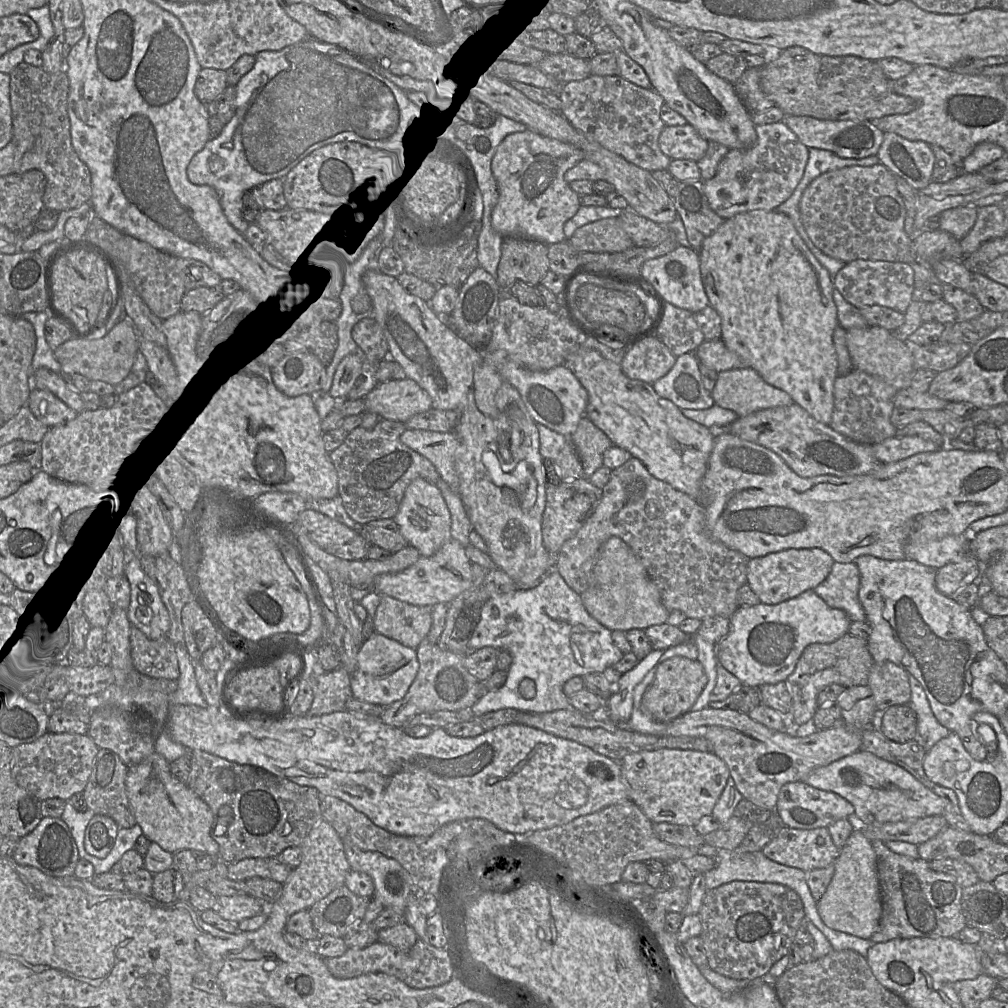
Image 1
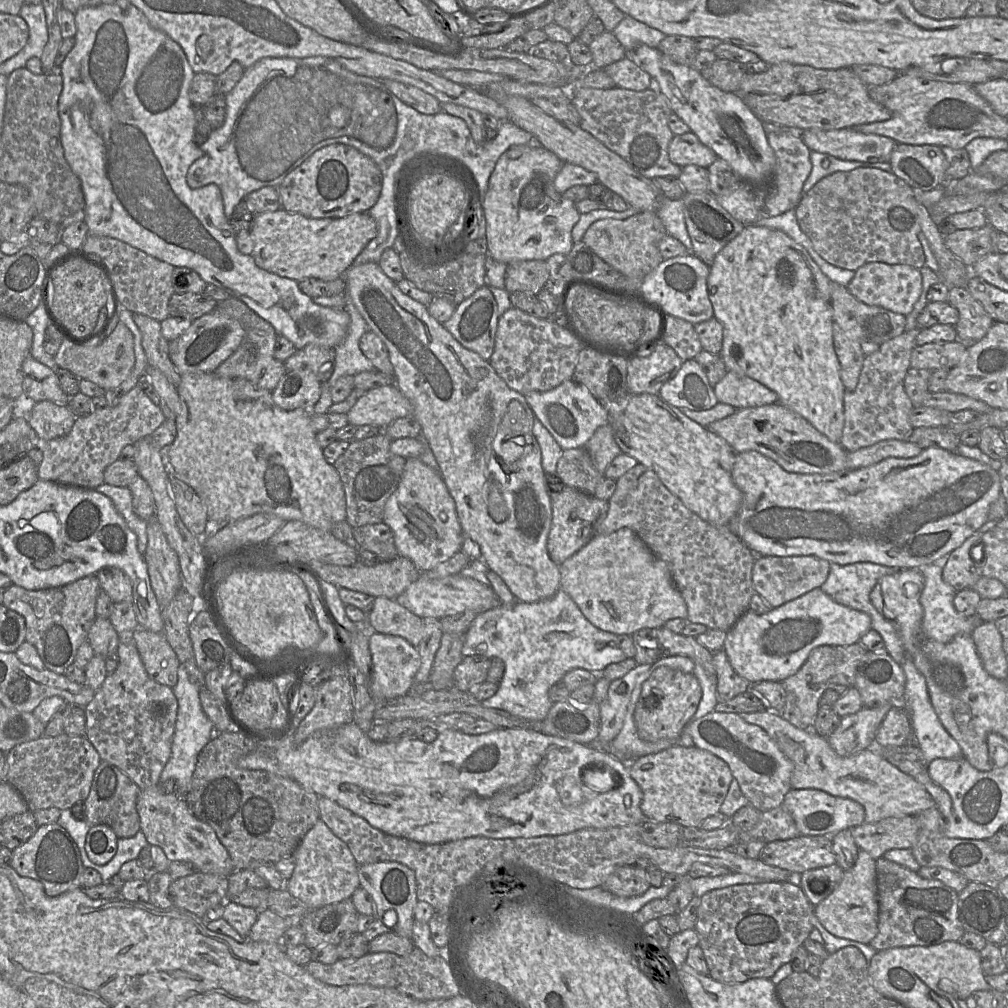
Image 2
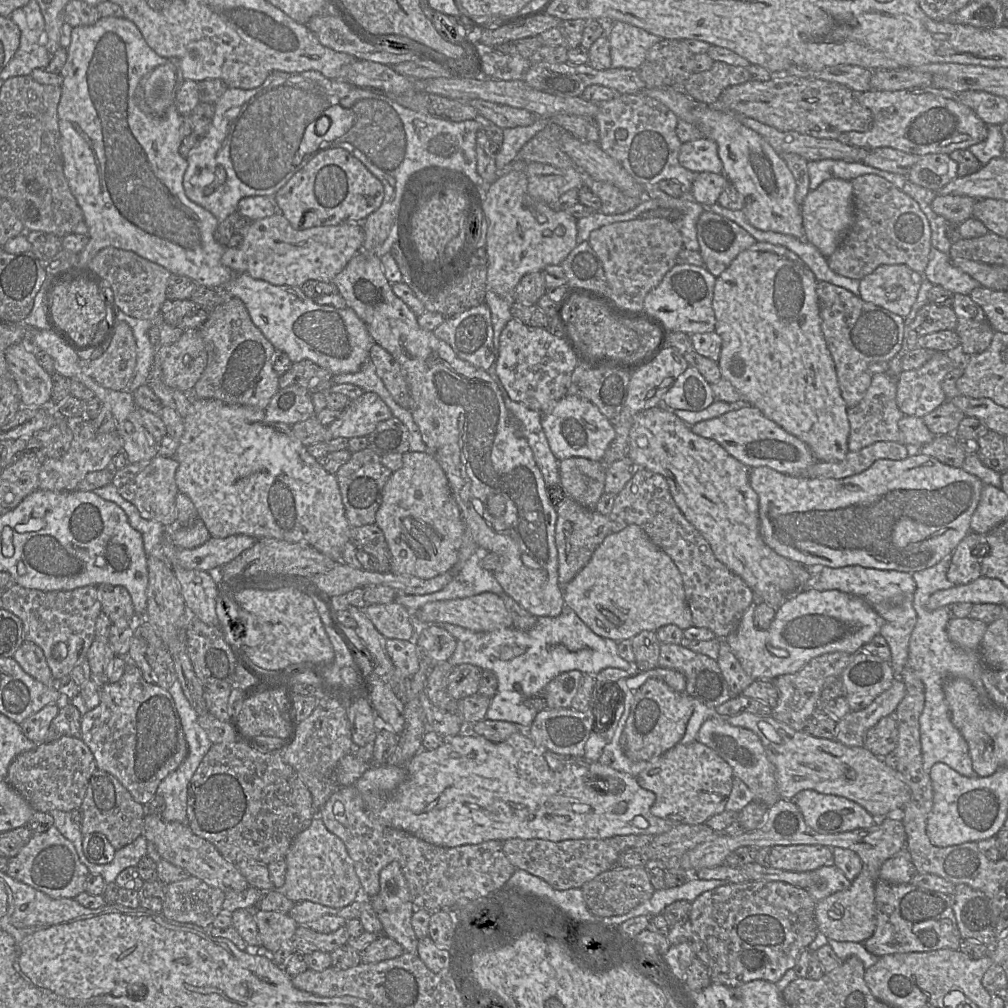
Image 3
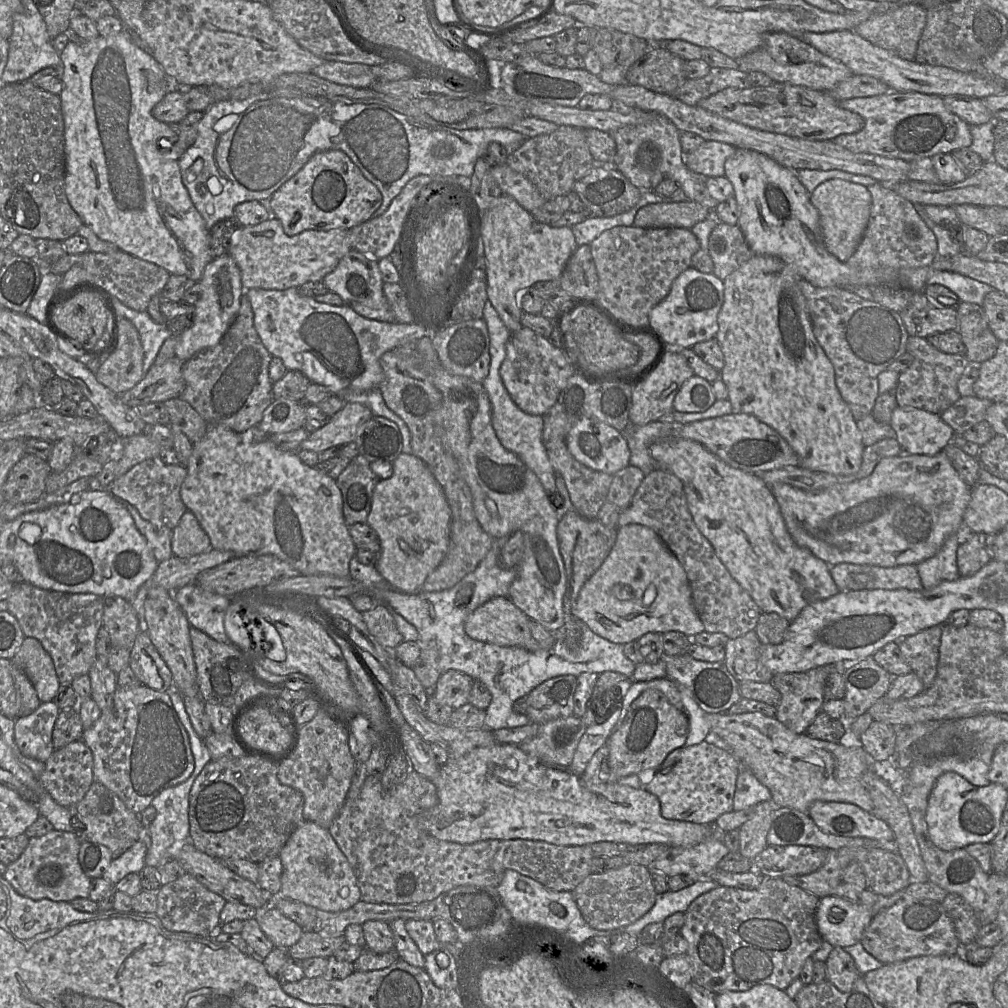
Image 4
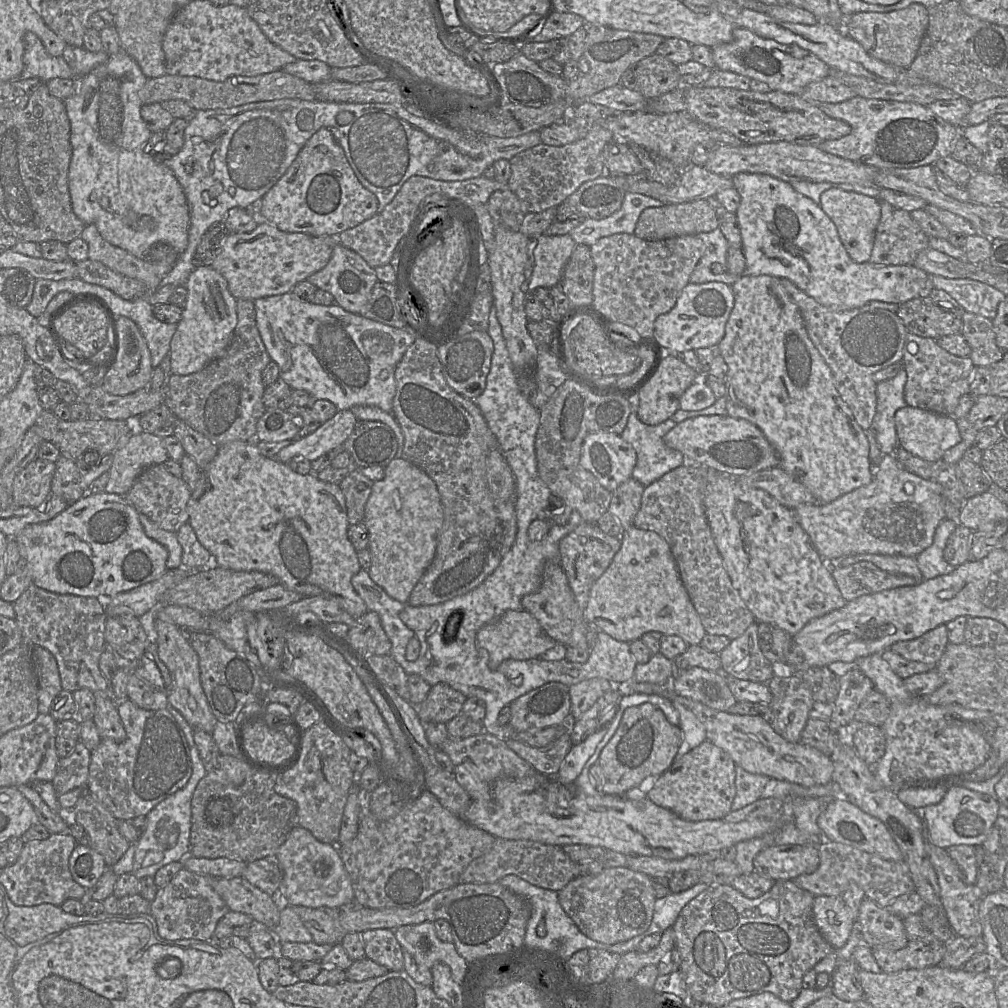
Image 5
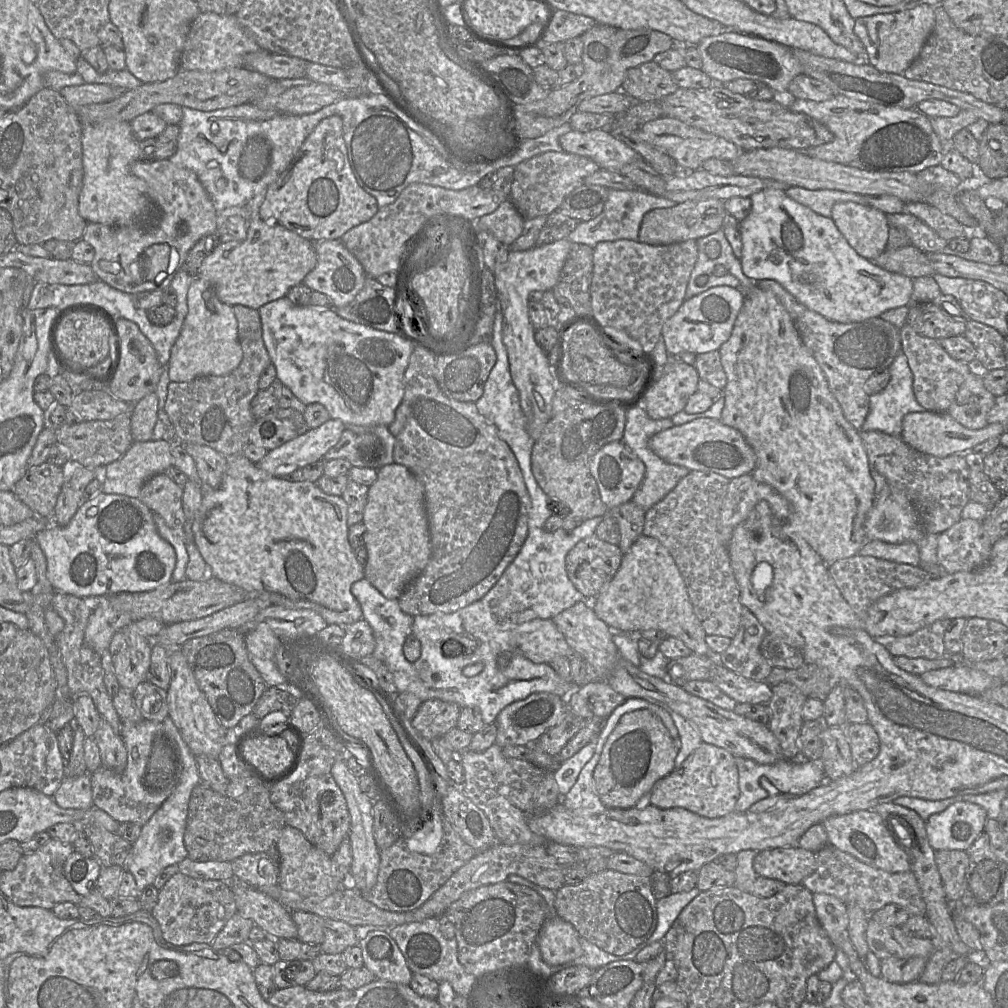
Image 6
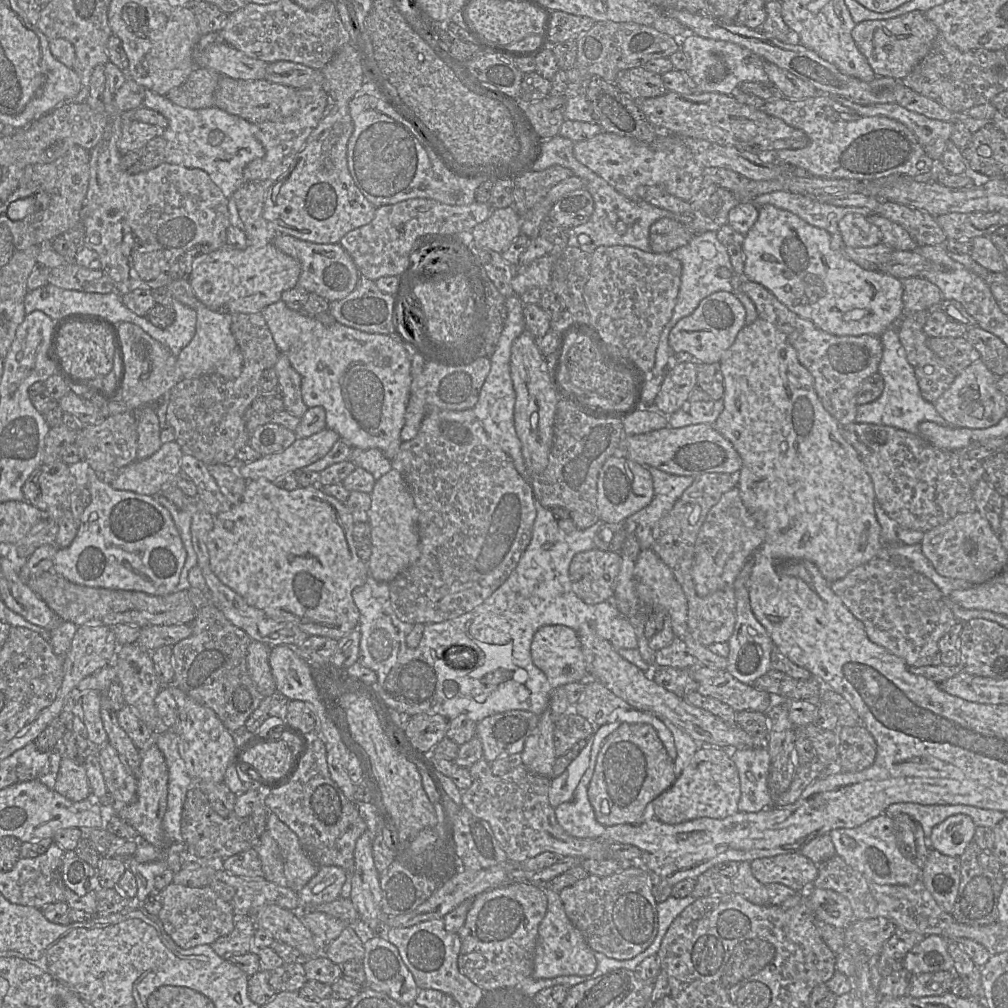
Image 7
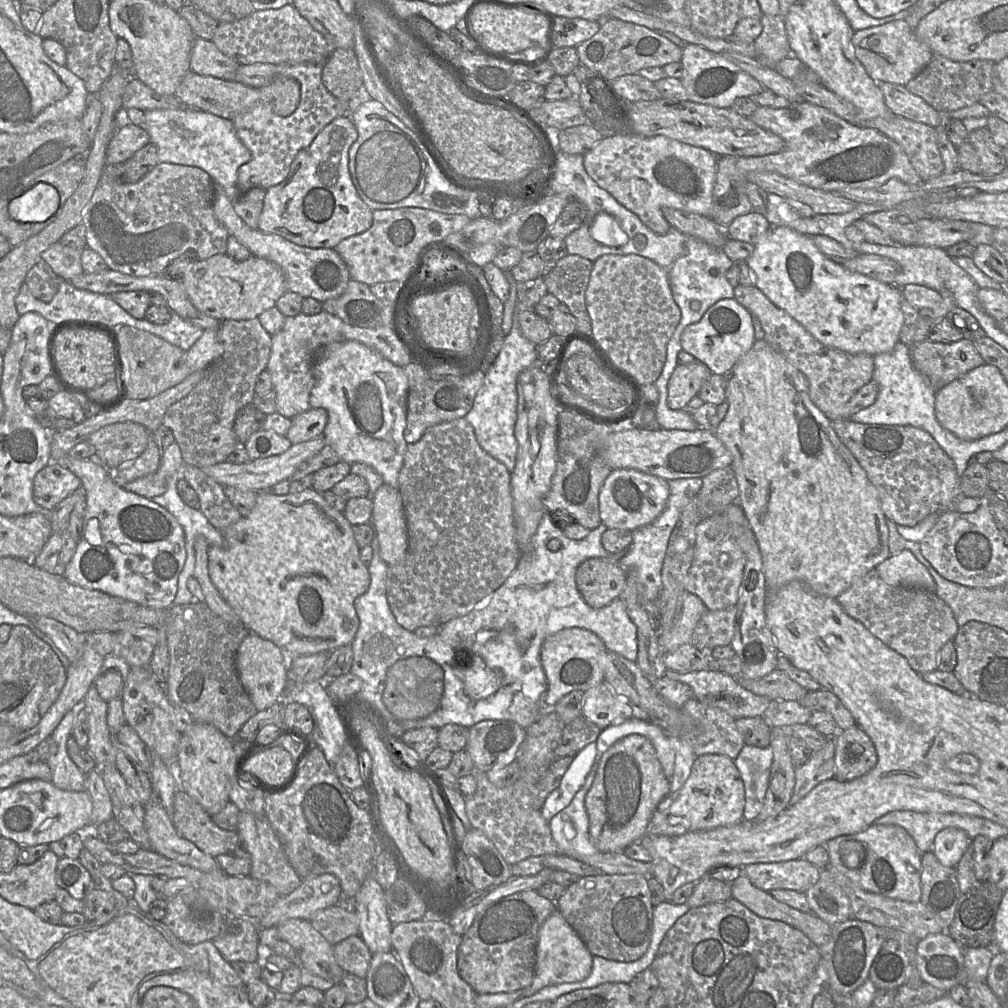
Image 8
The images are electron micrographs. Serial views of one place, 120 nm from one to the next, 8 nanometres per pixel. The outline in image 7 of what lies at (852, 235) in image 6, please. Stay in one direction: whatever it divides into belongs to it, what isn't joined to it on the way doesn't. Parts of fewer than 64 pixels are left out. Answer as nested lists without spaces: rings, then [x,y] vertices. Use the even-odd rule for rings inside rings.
[[[849,213],[839,221],[838,228],[845,246],[872,247],[881,243],[880,231],[867,216]]]

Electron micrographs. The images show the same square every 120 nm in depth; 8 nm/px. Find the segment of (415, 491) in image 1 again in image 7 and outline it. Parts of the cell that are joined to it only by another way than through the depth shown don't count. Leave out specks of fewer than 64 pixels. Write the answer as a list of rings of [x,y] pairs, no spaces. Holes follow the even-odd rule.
[[[392,468],[378,479],[370,495],[371,556],[368,570],[375,580],[389,583],[420,557],[419,512],[403,476],[396,469]]]

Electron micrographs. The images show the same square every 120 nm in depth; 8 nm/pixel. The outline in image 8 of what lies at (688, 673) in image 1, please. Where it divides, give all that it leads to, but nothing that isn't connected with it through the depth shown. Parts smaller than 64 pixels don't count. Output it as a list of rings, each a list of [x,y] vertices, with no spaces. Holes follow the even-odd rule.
[[[638,734],[620,739],[602,755],[593,783],[585,796],[591,842],[600,852],[623,852],[629,845],[639,842],[648,833],[654,812],[669,792],[670,781],[651,741]]]

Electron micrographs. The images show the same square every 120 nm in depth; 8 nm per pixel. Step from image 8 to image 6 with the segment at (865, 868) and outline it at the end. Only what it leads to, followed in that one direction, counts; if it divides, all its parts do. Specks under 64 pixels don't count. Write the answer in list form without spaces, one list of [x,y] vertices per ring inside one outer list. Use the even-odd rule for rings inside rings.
[[[858,810],[849,814],[832,816],[821,824],[827,833],[828,844],[851,854],[861,862],[890,873],[911,870],[912,861],[909,854],[904,847],[899,847],[886,821],[874,810]]]

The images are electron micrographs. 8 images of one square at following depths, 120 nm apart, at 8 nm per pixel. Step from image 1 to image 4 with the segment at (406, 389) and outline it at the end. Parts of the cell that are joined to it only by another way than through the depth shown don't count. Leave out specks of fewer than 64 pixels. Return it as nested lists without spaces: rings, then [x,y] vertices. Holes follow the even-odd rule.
[[[347,402],[326,425],[310,433],[308,438],[301,442],[299,450],[320,453],[330,447],[353,442],[359,427],[372,417],[373,414],[368,407],[357,402]]]

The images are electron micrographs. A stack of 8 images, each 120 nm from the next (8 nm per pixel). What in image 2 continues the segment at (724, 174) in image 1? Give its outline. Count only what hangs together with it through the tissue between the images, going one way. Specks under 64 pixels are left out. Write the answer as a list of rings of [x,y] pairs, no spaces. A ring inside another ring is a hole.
[[[769,132],[767,140],[776,158],[773,173],[767,181],[753,185],[740,179],[715,196],[717,202],[734,219],[744,225],[751,225],[760,219],[774,217],[788,210],[796,209],[803,197],[803,185],[812,169],[811,150],[797,132]]]

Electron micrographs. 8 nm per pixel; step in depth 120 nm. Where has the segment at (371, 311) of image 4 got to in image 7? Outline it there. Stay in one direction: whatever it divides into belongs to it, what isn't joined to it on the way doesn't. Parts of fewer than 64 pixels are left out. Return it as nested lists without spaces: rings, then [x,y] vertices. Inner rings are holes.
[[[276,234],[273,244],[283,253],[298,260],[301,274],[297,285],[326,299],[328,302],[341,300],[356,287],[359,272],[349,254],[339,243],[318,244],[304,241],[287,234]]]

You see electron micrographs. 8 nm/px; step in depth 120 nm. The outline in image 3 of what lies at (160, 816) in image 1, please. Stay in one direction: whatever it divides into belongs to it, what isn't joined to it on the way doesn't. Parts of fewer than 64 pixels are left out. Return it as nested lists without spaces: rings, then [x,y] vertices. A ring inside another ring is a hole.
[[[161,815],[144,816],[143,836],[153,843],[162,859],[186,870],[211,887],[225,892],[240,892],[249,887],[239,869],[226,860],[207,840],[195,835],[187,824],[165,821]]]

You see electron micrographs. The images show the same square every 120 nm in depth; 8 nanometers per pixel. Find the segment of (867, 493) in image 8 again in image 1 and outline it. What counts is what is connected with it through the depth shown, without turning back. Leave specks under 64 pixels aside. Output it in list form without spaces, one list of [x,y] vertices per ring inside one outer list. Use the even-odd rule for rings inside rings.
[[[754,210],[736,214],[724,220],[718,229],[704,239],[699,250],[700,271],[709,299],[709,304],[721,317],[722,340],[726,347],[736,353],[748,363],[750,368],[756,370],[768,384],[787,392],[793,401],[804,408],[815,420],[830,425],[834,410],[834,382],[838,377],[838,359],[833,343],[833,333],[839,325],[837,306],[833,299],[833,278],[806,246],[791,219],[778,211]]]

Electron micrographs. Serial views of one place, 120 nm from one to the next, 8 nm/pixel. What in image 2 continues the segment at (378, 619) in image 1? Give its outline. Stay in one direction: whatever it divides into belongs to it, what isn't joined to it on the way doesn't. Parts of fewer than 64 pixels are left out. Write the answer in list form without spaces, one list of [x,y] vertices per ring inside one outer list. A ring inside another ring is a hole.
[[[376,597],[369,618],[378,633],[402,637],[417,648],[423,639],[423,619],[394,599]]]

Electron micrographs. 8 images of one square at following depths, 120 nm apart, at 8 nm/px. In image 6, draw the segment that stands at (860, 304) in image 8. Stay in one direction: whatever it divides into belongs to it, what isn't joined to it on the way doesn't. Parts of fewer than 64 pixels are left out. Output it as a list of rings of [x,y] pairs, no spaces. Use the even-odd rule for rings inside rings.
[[[764,189],[750,196],[751,210],[748,216],[738,223],[738,229],[742,240],[742,256],[740,258],[742,271],[750,279],[754,280],[774,280],[781,284],[794,298],[808,309],[819,313],[826,319],[839,323],[861,322],[870,318],[879,317],[887,310],[909,306],[910,297],[913,291],[913,279],[886,271],[876,265],[873,261],[859,256],[847,243],[846,239],[840,233],[833,220],[830,217],[821,216],[810,208],[799,204],[789,198],[783,190]]]

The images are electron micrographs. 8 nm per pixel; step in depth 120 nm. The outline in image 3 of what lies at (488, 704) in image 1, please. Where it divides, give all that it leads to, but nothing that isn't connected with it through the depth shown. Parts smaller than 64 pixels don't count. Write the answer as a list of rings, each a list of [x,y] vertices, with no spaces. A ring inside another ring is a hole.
[[[565,605],[556,617],[537,617],[535,626],[522,631],[507,627],[488,632],[474,632],[464,627],[442,622],[424,623],[413,618],[415,633],[411,639],[417,645],[418,636],[430,625],[439,625],[456,639],[454,653],[448,659],[453,667],[472,664],[492,671],[498,680],[497,692],[491,699],[486,719],[511,722],[522,730],[528,729],[538,712],[525,705],[525,700],[542,691],[561,673],[578,670],[584,675],[597,675],[606,668],[633,669],[633,664],[618,654],[617,642],[595,634],[569,606]]]

